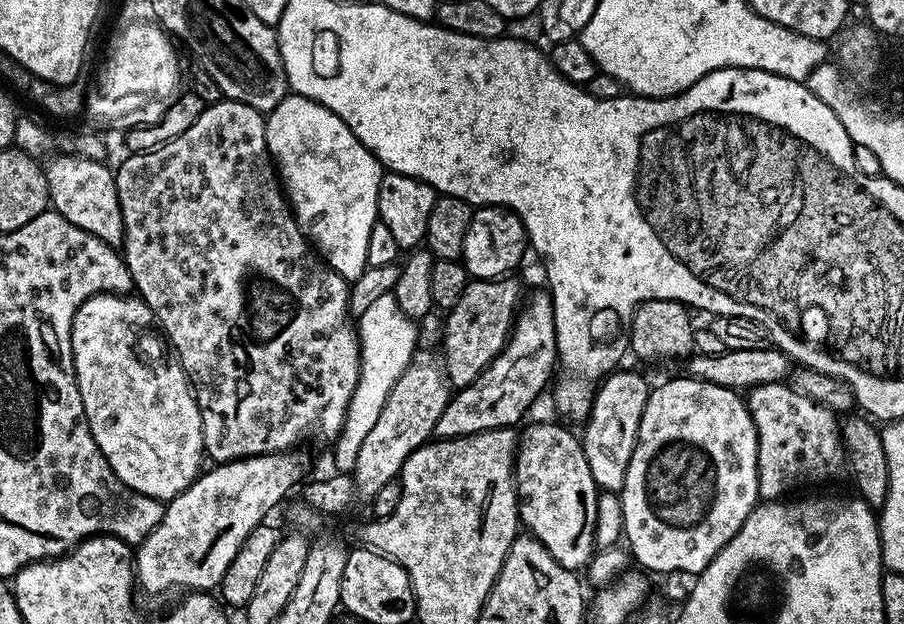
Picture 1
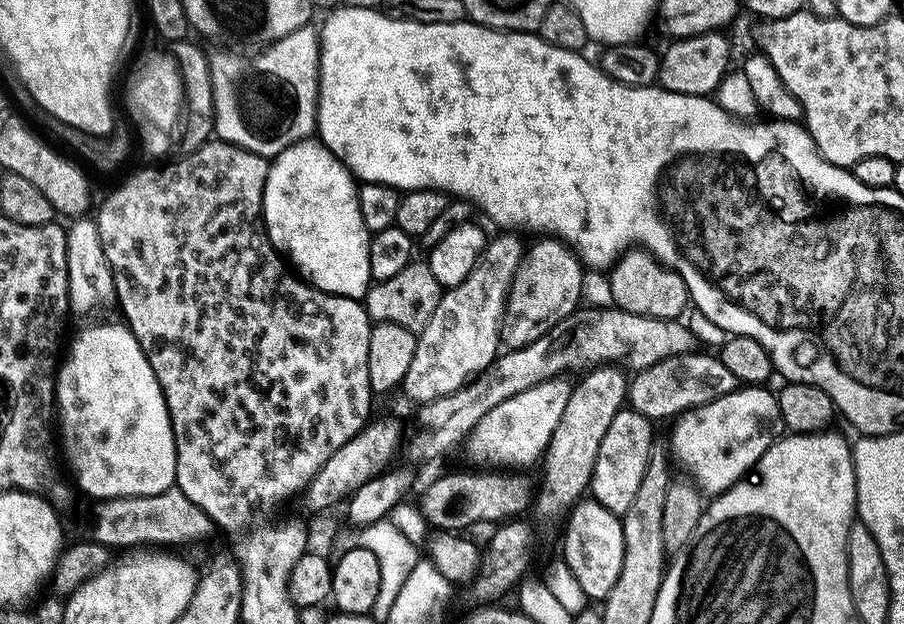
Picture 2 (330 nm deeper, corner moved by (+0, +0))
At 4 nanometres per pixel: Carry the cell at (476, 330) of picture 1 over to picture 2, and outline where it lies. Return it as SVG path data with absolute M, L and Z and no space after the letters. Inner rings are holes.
M540 238L536 245L529 247L508 288L506 307L500 321L500 339L505 349L525 348L542 334L546 334L553 324L562 322L577 311L580 291L584 288L584 272L581 261L574 255L573 249L555 238Z

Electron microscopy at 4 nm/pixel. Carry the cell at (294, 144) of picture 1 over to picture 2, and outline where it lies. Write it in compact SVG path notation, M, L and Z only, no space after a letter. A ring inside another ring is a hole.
M319 139L300 140L282 150L269 163L264 187L264 226L277 252L287 257L291 263L293 260L313 288L321 288L335 296L348 296L352 300L363 301L367 296L373 283L368 245L370 233L360 209L358 184L346 165L325 144L321 144Z

